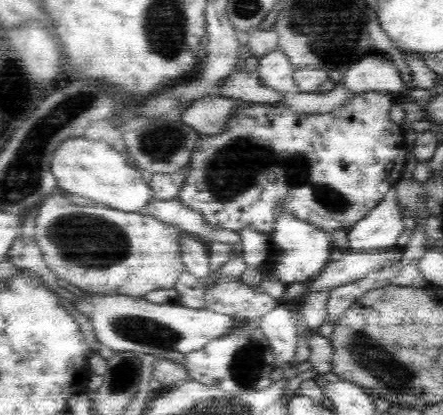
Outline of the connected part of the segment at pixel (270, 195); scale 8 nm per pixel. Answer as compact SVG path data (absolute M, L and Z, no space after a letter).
M365 92L352 97L333 112L305 114L293 112L281 102L268 104L242 100L242 106L226 123L222 134L201 135L176 199L193 211L199 211L203 220L207 220L207 226L215 230L237 232L251 227L259 233L271 234L278 217L277 209L284 209L326 233L333 230L349 233L357 221L379 205L404 172L405 130L389 116L393 102L393 94Z

